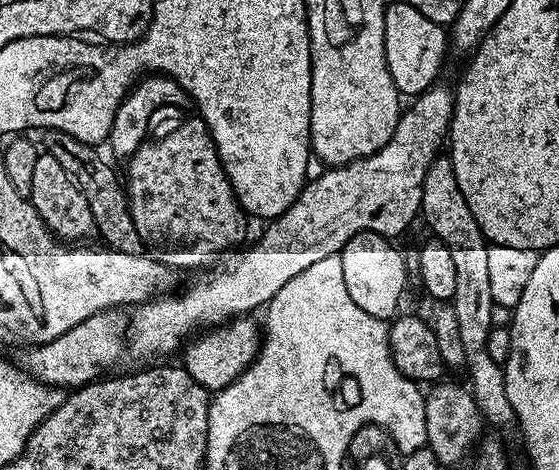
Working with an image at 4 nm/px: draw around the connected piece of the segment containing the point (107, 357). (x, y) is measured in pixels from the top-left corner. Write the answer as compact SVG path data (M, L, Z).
M433 84L424 91L423 94L415 95L411 99L412 107L405 109L400 115L398 124L394 128L394 136L390 136L390 140L383 146L378 152L374 152L368 158L358 158L354 162L347 162L344 166L333 166L325 169L322 176L318 176L318 180L308 182L304 189L300 191L300 195L294 200L294 204L290 204L290 208L286 208L286 212L282 212L282 216L271 219L267 223L268 226L264 230L264 235L261 236L260 242L253 244L249 250L241 249L240 256L229 266L224 267L213 278L208 278L205 282L196 282L189 288L185 294L181 292L173 292L163 296L157 296L151 298L149 302L141 302L140 305L131 307L130 313L132 314L128 318L128 323L124 323L119 318L119 313L105 312L102 314L95 314L86 319L82 324L78 324L74 328L70 328L70 332L66 332L62 336L58 336L54 340L50 340L45 346L32 346L29 349L29 354L25 356L24 362L22 361L23 369L27 370L32 377L37 378L39 382L45 382L47 386L54 386L57 388L79 388L86 386L90 382L95 382L107 375L115 366L128 366L124 368L140 368L145 364L155 363L157 360L164 360L167 354L172 354L176 349L179 351L181 347L185 345L197 332L203 331L205 328L211 328L213 326L219 326L221 322L227 322L237 316L248 316L253 312L251 310L259 311L261 308L267 307L268 301L278 292L278 288L282 288L282 284L286 284L290 280L294 280L294 276L298 276L302 272L306 272L306 268L310 268L310 264L318 264L318 260L326 260L326 256L331 254L339 254L343 250L344 246L351 238L358 236L359 234L380 234L384 238L392 240L395 239L395 234L400 234L408 225L411 224L415 218L421 213L420 205L422 204L422 187L426 180L426 172L431 168L433 162L436 161L438 155L441 153L440 145L445 145L446 139L450 134L450 127L452 125L452 107L454 105L454 94L451 89L448 90L441 84Z

